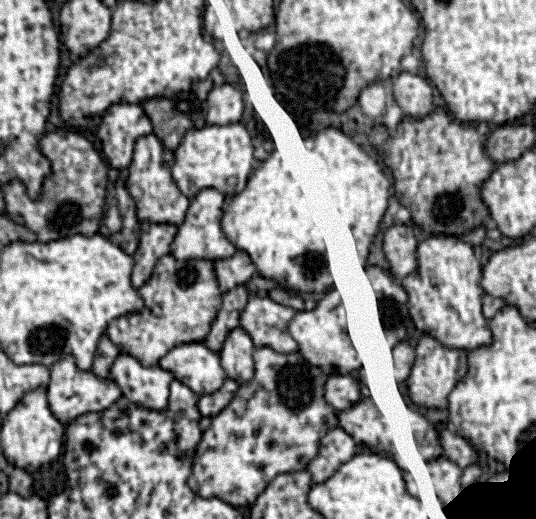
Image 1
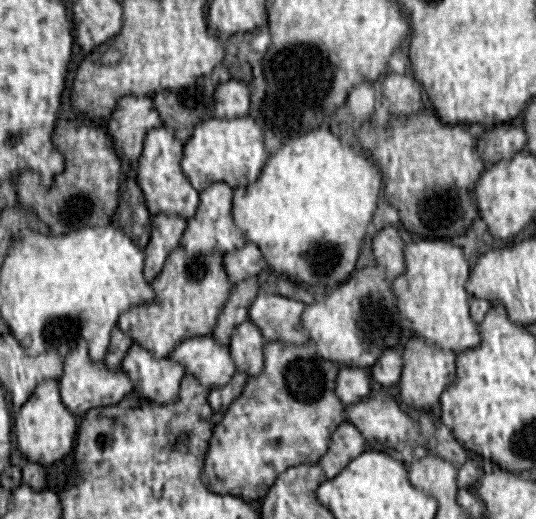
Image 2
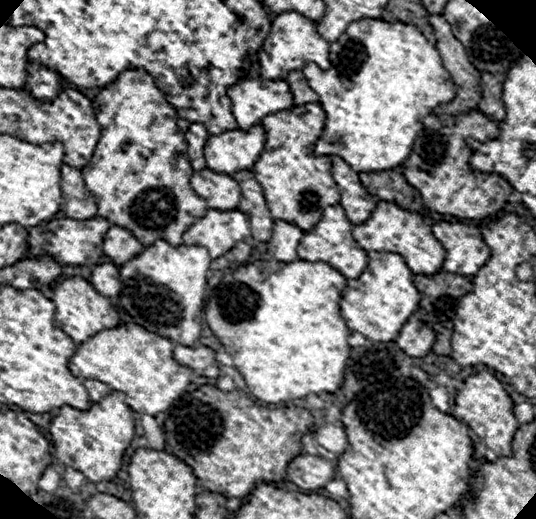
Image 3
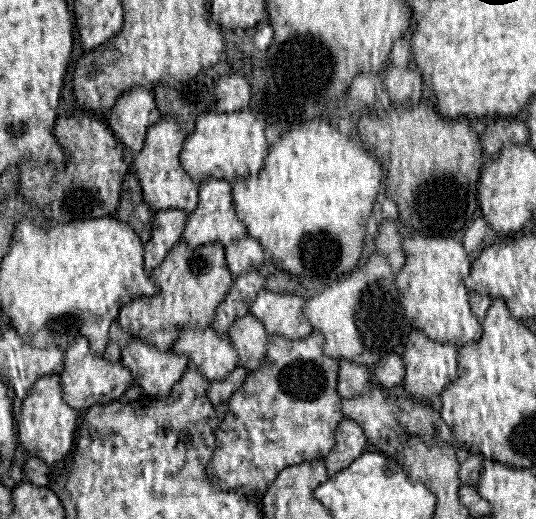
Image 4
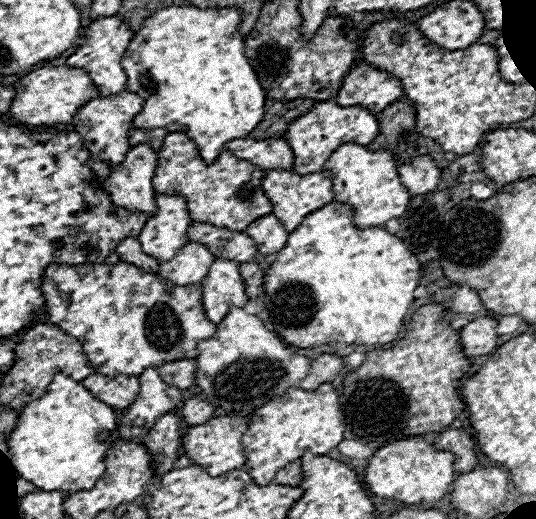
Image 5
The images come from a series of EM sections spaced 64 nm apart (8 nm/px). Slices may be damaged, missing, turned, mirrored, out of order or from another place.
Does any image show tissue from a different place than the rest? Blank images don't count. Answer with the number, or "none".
none

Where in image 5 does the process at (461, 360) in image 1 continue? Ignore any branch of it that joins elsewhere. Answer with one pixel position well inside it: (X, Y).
(216, 446)

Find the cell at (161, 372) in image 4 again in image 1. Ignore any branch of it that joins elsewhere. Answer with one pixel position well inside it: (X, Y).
(148, 386)

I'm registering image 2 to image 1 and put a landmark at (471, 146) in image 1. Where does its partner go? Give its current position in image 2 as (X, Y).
(461, 150)

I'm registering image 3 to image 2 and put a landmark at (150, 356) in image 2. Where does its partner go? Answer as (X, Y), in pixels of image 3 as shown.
(271, 107)

